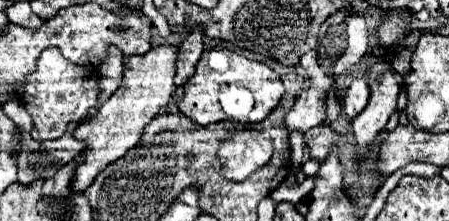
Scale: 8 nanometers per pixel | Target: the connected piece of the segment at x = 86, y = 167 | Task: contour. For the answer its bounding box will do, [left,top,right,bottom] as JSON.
[70,47,178,193]

